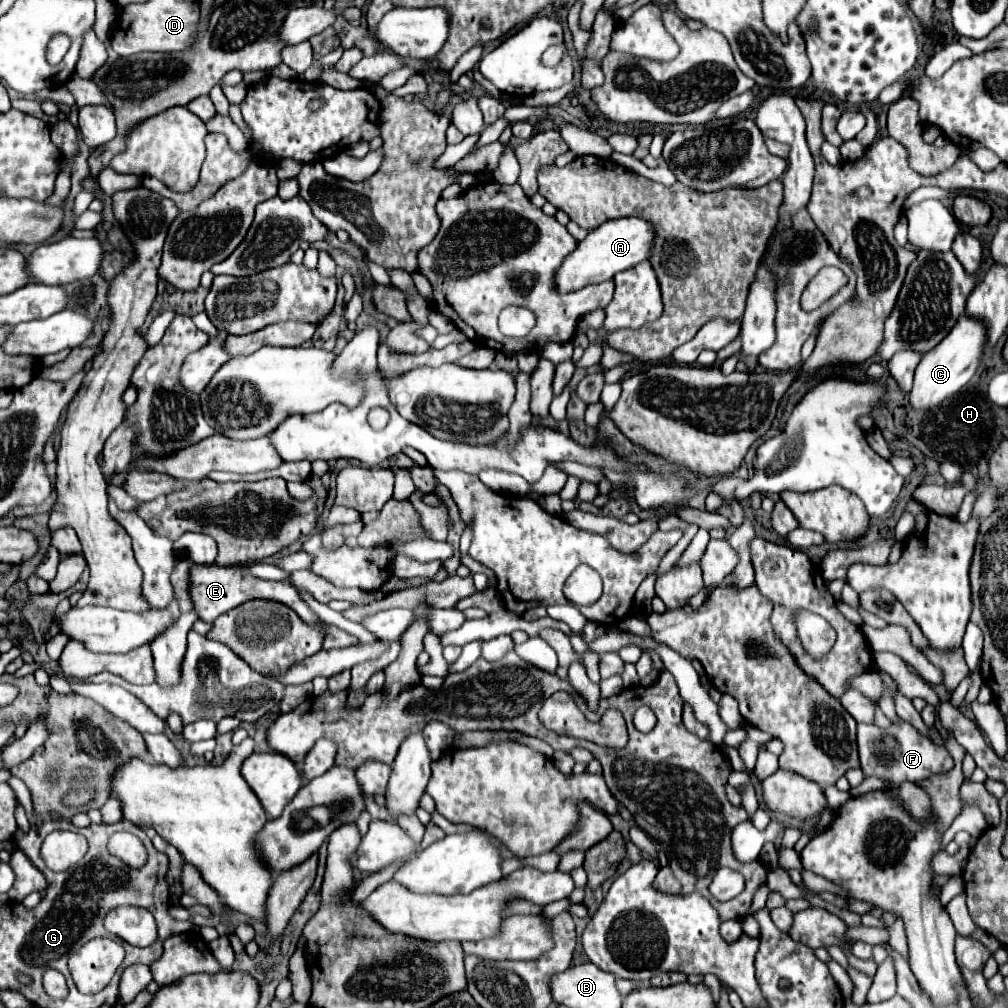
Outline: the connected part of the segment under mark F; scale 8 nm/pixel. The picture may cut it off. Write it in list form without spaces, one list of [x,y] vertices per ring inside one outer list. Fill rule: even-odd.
[[[902,722],[900,726],[894,726],[894,734],[880,730],[874,724],[858,724],[858,752],[860,752],[860,766],[866,772],[866,776],[878,774],[886,782],[894,782],[894,784],[904,780],[910,780],[910,782],[924,780],[924,778],[930,778],[932,774],[948,772],[954,766],[946,746],[934,744],[928,736],[916,732],[916,728],[906,722]],[[886,736],[894,738],[894,748],[892,744],[880,746]]]

